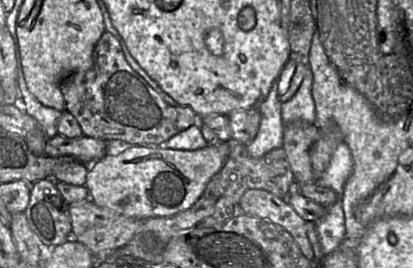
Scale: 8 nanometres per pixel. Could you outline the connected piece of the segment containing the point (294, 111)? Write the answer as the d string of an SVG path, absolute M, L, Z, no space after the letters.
M308 67L303 81L295 95L282 103L282 122L284 127L296 121L315 124L316 108L312 96L313 73Z

